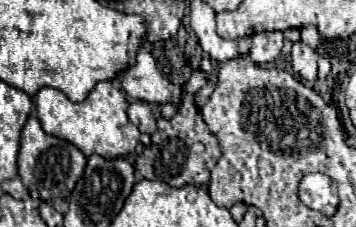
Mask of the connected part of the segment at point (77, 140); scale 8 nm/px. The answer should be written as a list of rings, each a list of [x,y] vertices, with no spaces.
[[[99,82],[95,90],[87,96],[87,100],[79,104],[69,102],[69,98],[61,90],[41,88],[39,94],[35,96],[35,106],[41,128],[51,136],[75,144],[87,158],[93,154],[103,156],[107,160],[125,158],[135,150],[141,136],[137,126],[133,126],[127,118],[129,104],[125,96],[111,82]]]

